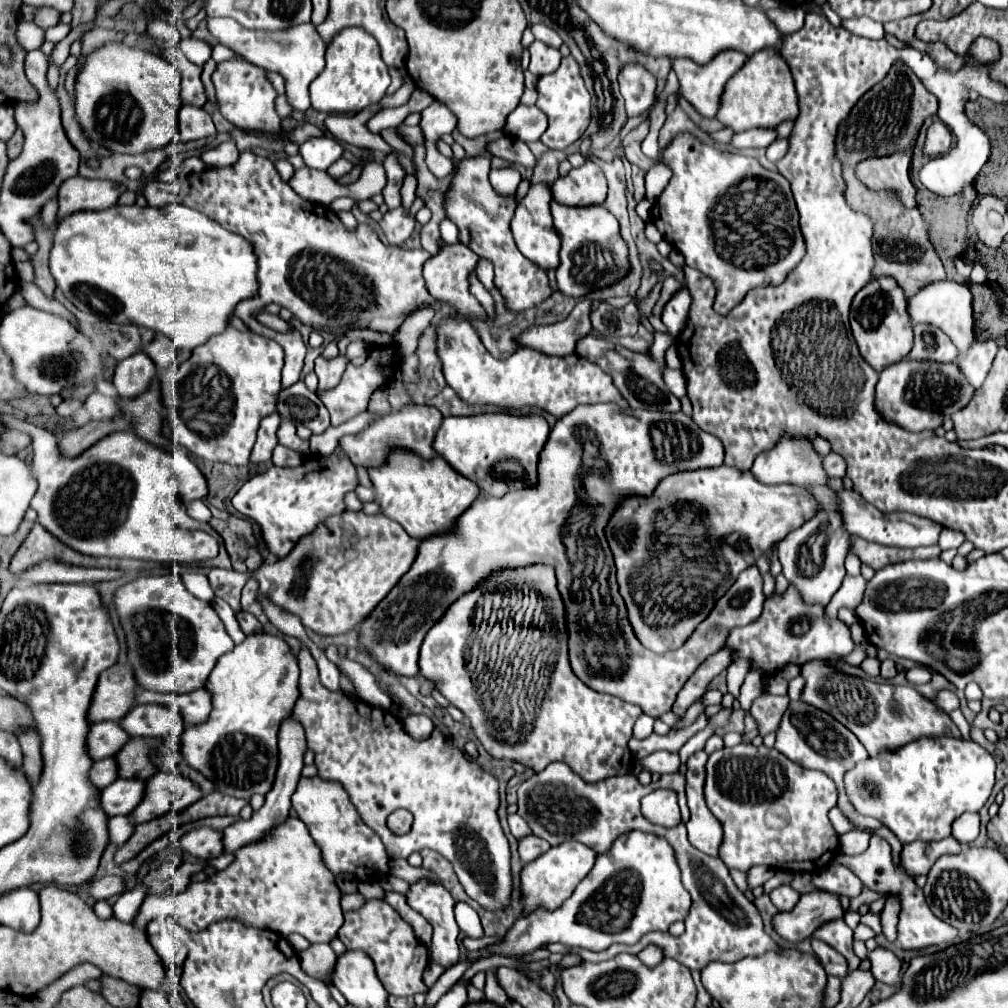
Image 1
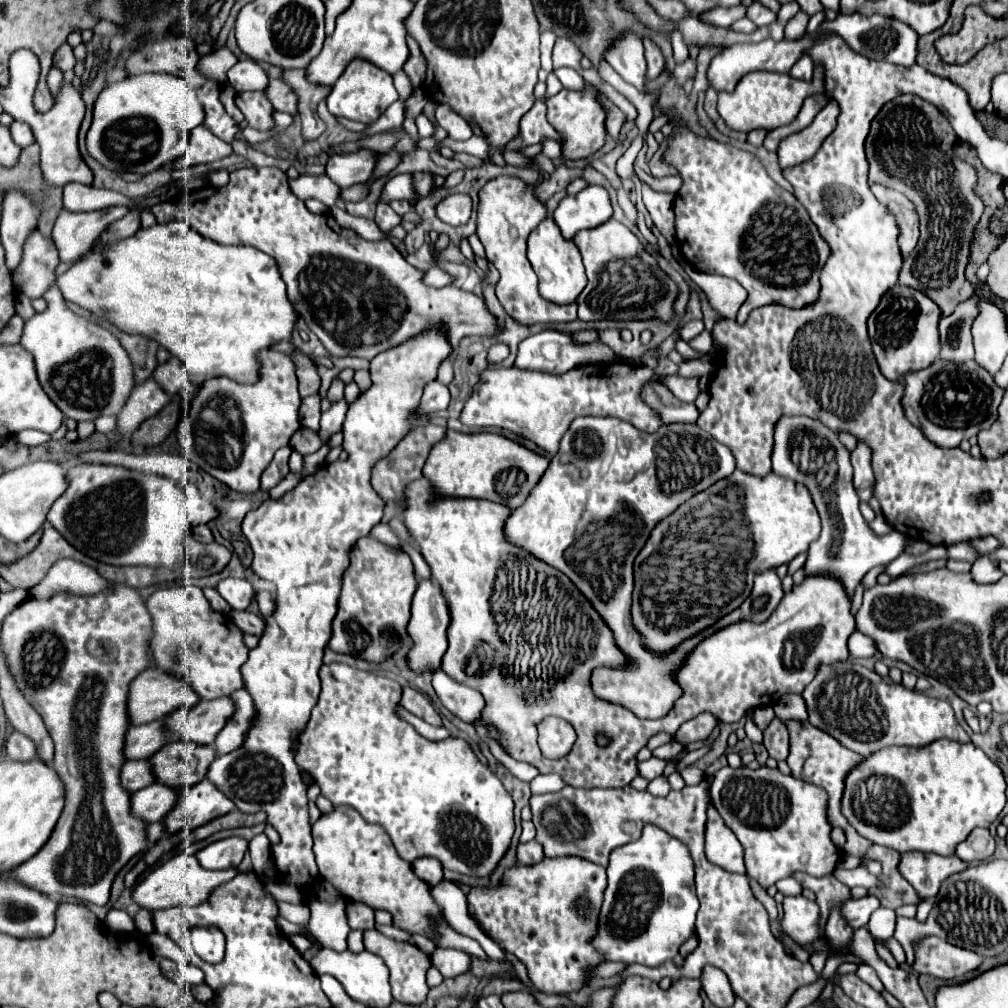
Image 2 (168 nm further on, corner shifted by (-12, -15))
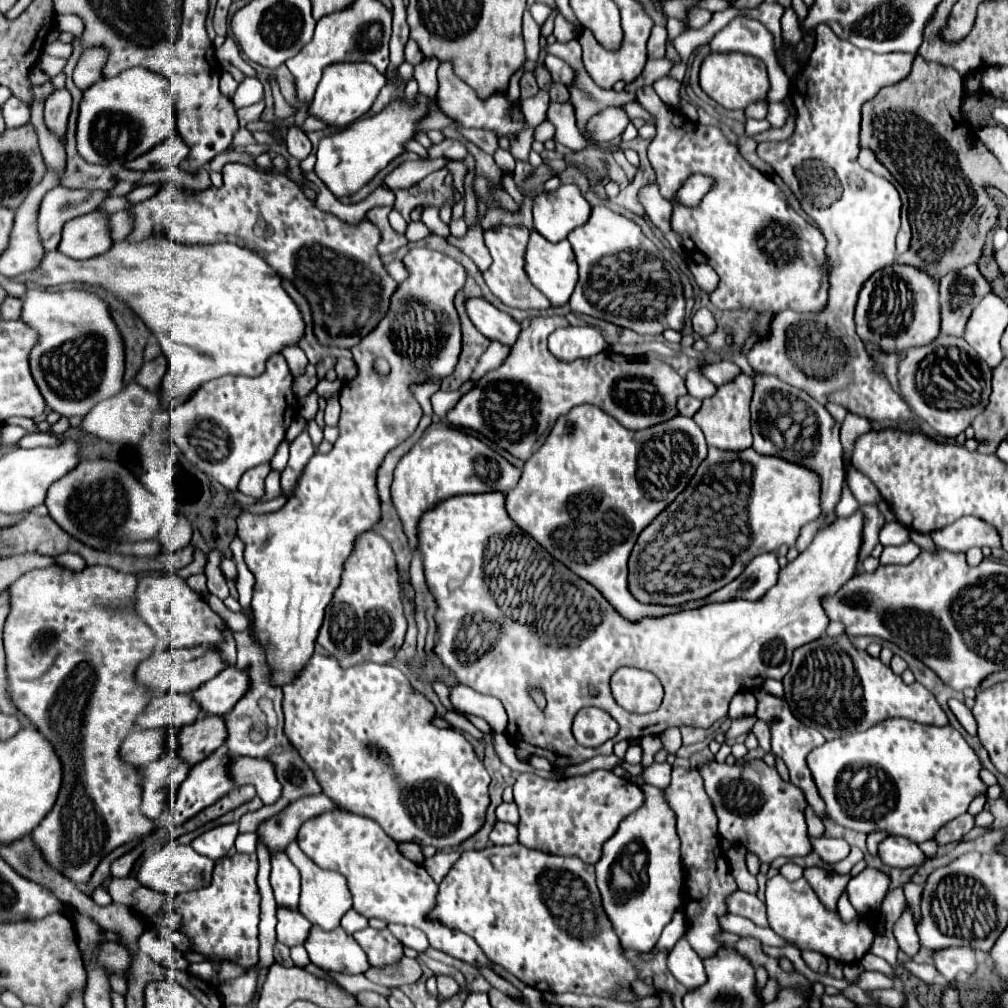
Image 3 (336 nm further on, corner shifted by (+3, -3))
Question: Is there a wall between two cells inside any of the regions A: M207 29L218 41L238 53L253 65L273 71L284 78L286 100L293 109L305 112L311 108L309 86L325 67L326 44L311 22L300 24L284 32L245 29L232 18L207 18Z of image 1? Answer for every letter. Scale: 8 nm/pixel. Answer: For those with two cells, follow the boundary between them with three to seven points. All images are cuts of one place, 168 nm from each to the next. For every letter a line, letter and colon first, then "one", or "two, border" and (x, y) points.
A: one

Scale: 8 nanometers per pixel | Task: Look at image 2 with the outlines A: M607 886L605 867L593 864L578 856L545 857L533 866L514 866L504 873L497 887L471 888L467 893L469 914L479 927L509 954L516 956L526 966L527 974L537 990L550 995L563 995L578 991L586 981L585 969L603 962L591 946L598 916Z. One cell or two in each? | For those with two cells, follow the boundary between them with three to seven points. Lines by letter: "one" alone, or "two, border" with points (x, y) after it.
A: one

